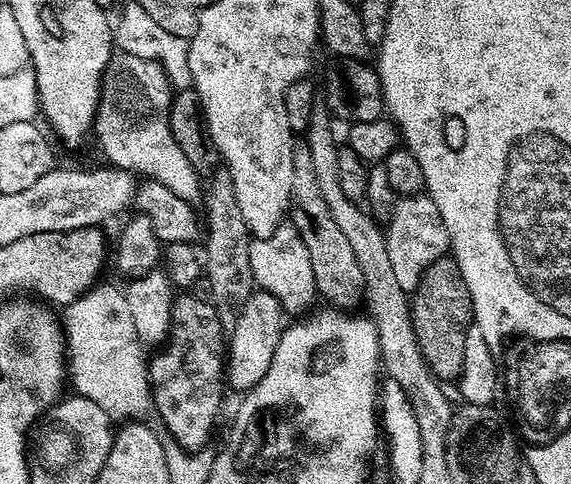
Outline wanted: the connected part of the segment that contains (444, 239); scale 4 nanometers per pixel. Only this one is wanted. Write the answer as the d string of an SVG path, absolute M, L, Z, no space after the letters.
M425 194L401 197L395 203L392 218L385 225L384 233L388 250L388 258L400 290L413 294L416 286L420 286L420 278L432 262L450 252L448 230L444 226L444 218L440 218L440 210L436 210L436 202Z

